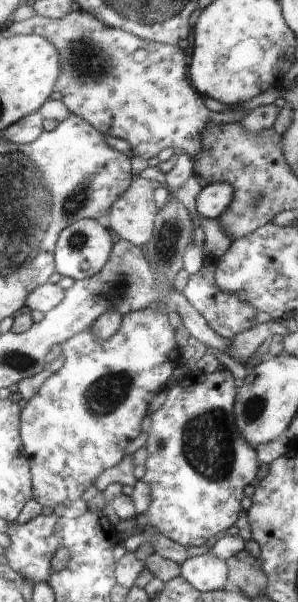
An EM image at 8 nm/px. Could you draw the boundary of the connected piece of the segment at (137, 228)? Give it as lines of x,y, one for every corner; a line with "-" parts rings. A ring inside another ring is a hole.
138,177
133,186
114,203
112,213
98,221
109,228
117,239
128,240
142,248
156,229
160,210
154,203
154,187
147,179

